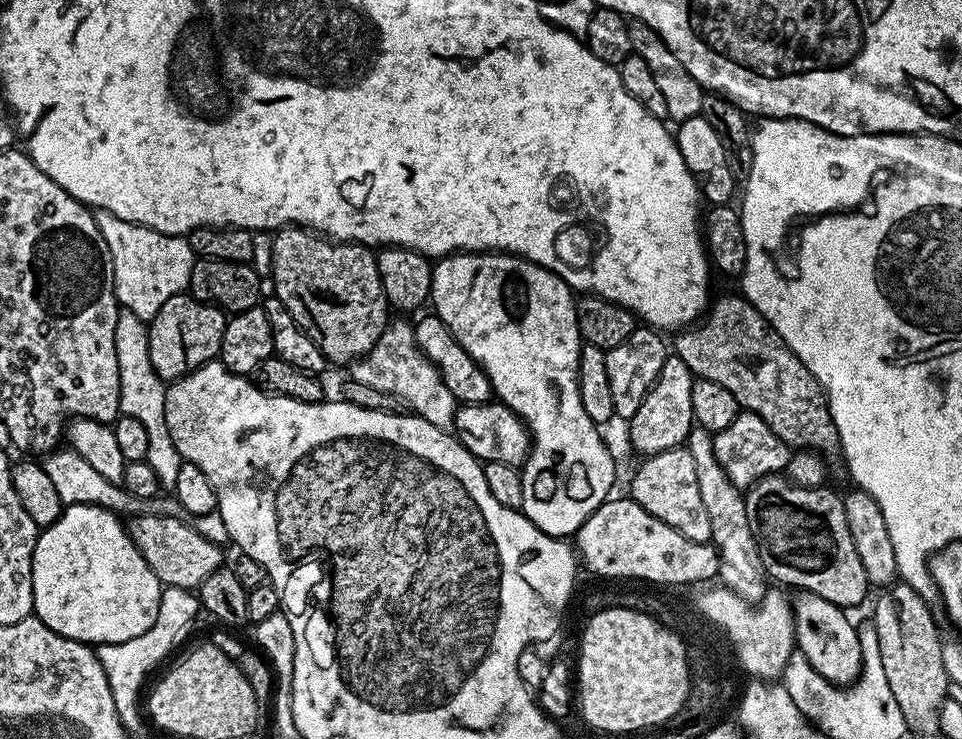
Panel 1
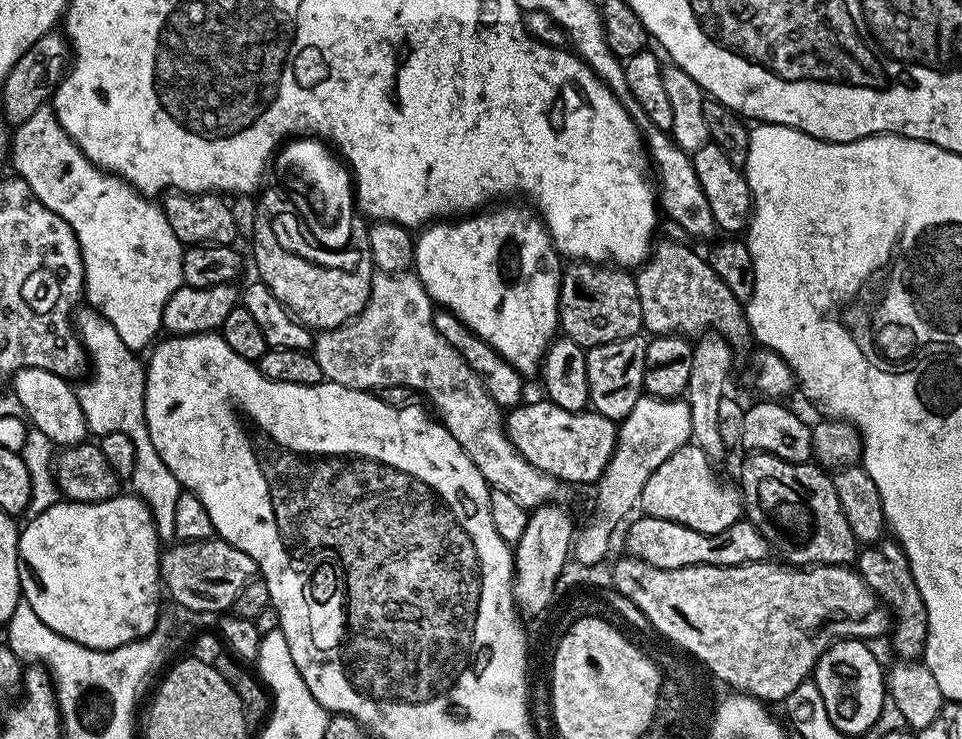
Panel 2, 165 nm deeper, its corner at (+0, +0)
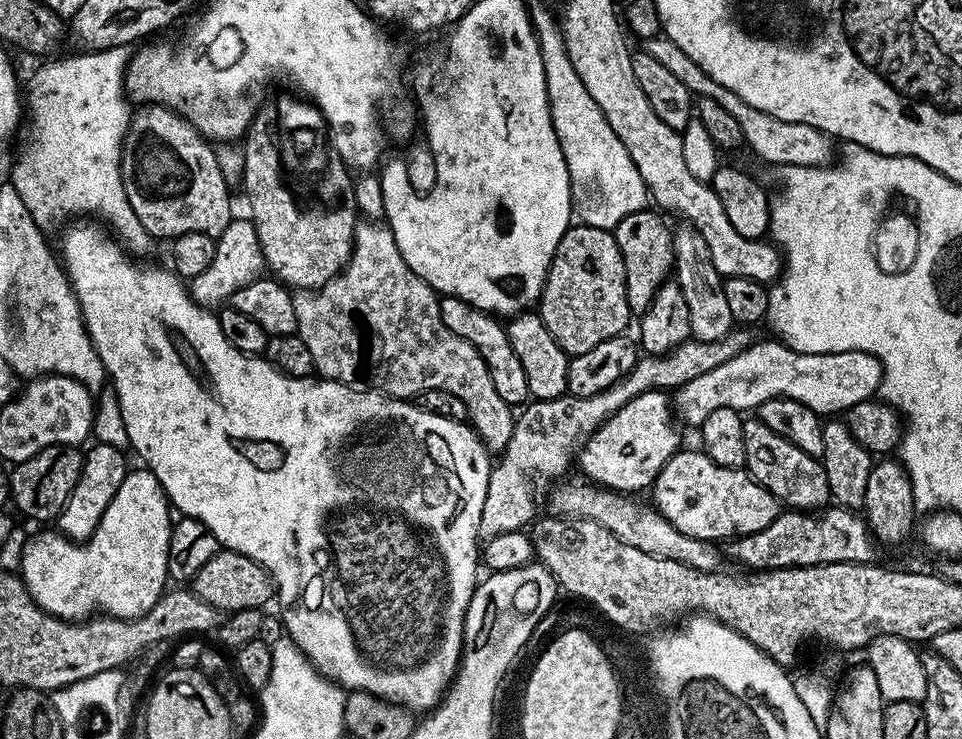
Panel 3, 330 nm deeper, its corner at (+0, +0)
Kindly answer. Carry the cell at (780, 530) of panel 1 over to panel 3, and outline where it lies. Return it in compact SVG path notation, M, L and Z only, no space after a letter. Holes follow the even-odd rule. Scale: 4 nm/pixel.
M758 418L745 419L744 445L748 475L770 490L770 494L774 494L781 505L792 510L820 510L829 503L824 465L817 457L798 450L794 442L786 442L786 438L774 434L774 430L770 430Z

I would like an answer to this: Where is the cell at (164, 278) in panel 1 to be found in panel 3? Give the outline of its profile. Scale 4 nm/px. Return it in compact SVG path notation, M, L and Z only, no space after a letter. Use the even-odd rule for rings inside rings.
M127 47L107 48L101 52L85 51L80 55L84 56L68 56L65 60L56 60L60 58L45 59L41 63L44 65L29 78L28 84L26 80L26 104L27 107L28 104L32 107L32 141L29 142L28 149L17 160L14 160L14 167L10 172L11 183L18 190L18 194L26 206L26 210L34 218L34 222L40 229L49 230L48 228L54 227L59 220L64 220L67 216L84 216L80 218L96 218L92 216L101 216L105 220L103 223L114 233L115 239L129 253L148 252L151 250L152 244L154 244L154 237L148 233L146 226L142 226L142 222L138 220L138 214L134 214L134 206L130 206L130 198L126 198L126 190L124 189L124 182L120 173L120 146L124 143L124 136L128 133L130 123L130 111L128 112L130 100L126 95L124 86L124 73L127 72L130 63L129 49Z

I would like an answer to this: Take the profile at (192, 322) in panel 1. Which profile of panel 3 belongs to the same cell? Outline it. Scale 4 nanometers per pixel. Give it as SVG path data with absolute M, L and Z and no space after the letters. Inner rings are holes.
M233 218L217 239L214 262L210 262L209 268L202 270L202 274L198 274L190 282L192 300L209 310L219 309L227 305L232 296L242 290L242 286L250 286L250 282L261 279L265 272L262 242L258 242L258 234L251 219Z

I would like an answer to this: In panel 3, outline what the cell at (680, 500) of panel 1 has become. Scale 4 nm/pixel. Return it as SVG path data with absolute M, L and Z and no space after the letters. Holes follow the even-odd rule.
M678 450L668 459L666 466L662 466L656 483L650 489L653 500L651 503L655 510L662 514L662 518L666 518L666 522L670 522L670 526L682 530L682 534L690 534L690 538L699 540L727 542L737 536L766 530L766 526L770 526L770 522L774 522L774 518L780 515L782 511L780 501L774 494L770 494L770 490L763 488L754 477L748 475L744 468L718 466L718 462L711 460L703 450L684 451Z

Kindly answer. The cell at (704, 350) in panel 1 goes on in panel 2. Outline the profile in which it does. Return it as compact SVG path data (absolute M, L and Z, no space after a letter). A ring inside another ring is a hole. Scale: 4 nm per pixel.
M664 240L655 245L648 254L648 259L639 265L635 273L638 286L638 302L642 302L643 331L652 336L699 337L705 332L718 332L733 349L740 350L750 344L748 320L744 317L744 304L730 294L730 289L718 274L708 265L707 259L692 248L679 244L676 240Z

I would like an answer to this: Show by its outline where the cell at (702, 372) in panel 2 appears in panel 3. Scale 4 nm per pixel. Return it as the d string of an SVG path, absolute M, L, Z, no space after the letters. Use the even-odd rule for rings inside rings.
M691 226L681 227L677 227L672 234L674 280L680 285L682 294L686 294L686 306L690 309L691 339L714 342L734 328L734 321L726 303L725 278L714 268L710 247L706 246L702 234Z

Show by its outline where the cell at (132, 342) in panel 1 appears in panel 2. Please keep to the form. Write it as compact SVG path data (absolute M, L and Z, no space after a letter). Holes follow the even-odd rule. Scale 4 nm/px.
M87 306L81 307L80 310L76 316L75 331L88 354L91 375L83 381L85 384L77 387L75 391L82 406L82 414L88 423L89 433L99 438L117 432L126 434L126 438L134 442L136 457L134 474L130 478L131 491L148 504L150 514L154 518L157 538L161 542L175 541L174 517L178 511L178 498L182 489L178 478L174 478L166 462L162 462L158 450L154 448L154 442L150 442L150 430L144 413L145 361L137 353L131 352L126 342L122 342L122 338L118 338L118 330L114 330L114 326L110 326L110 322L106 322L100 312Z

